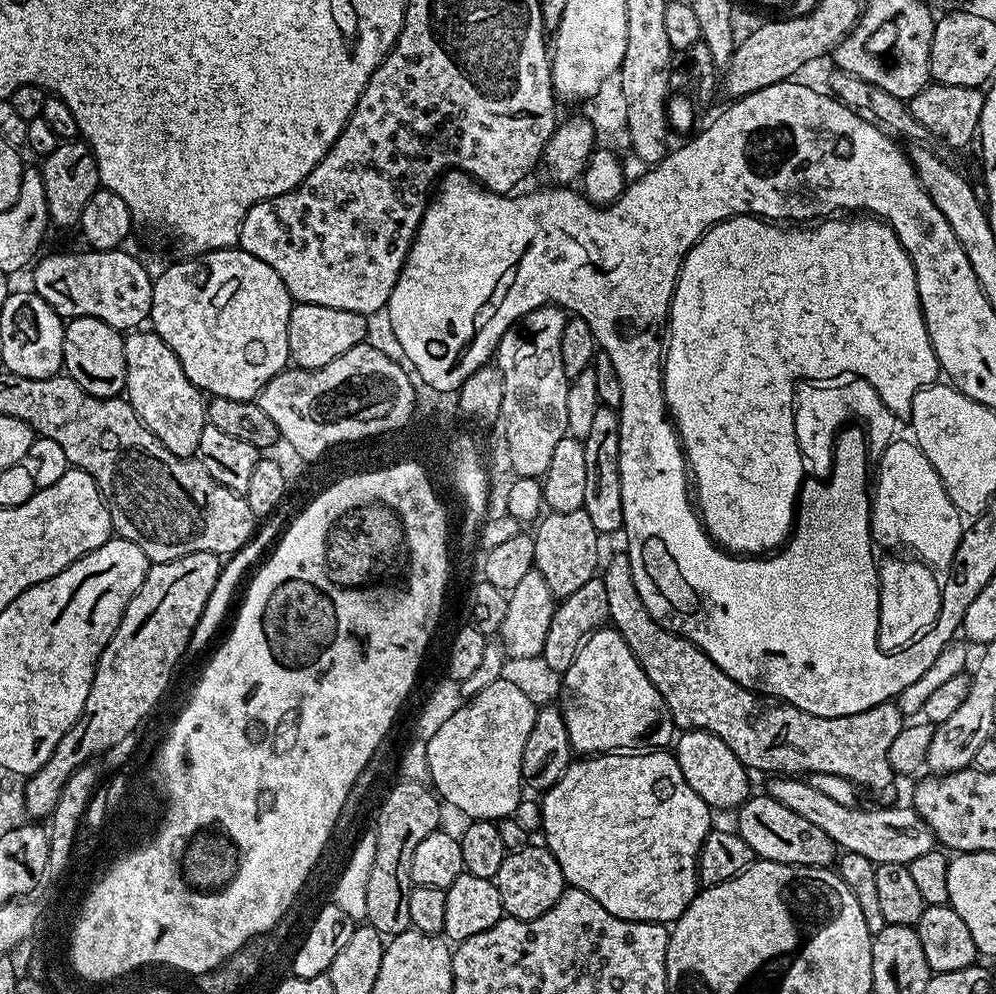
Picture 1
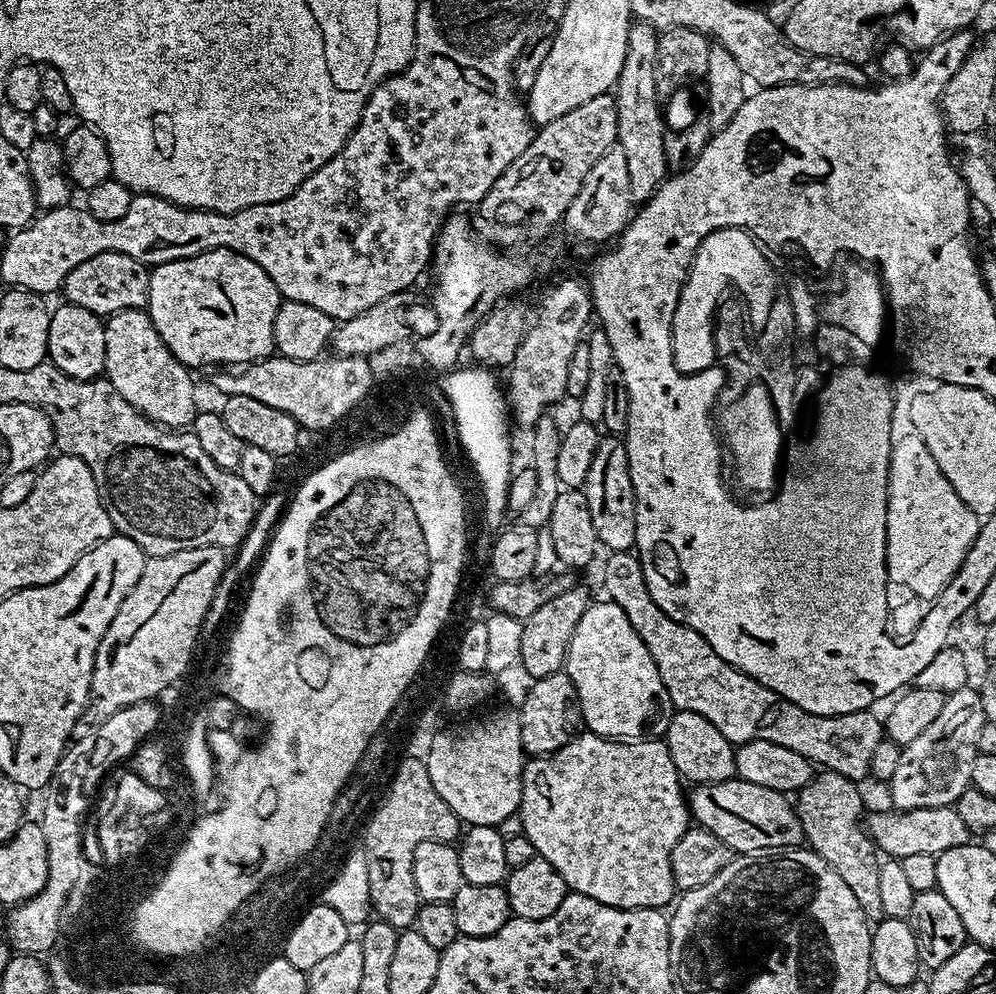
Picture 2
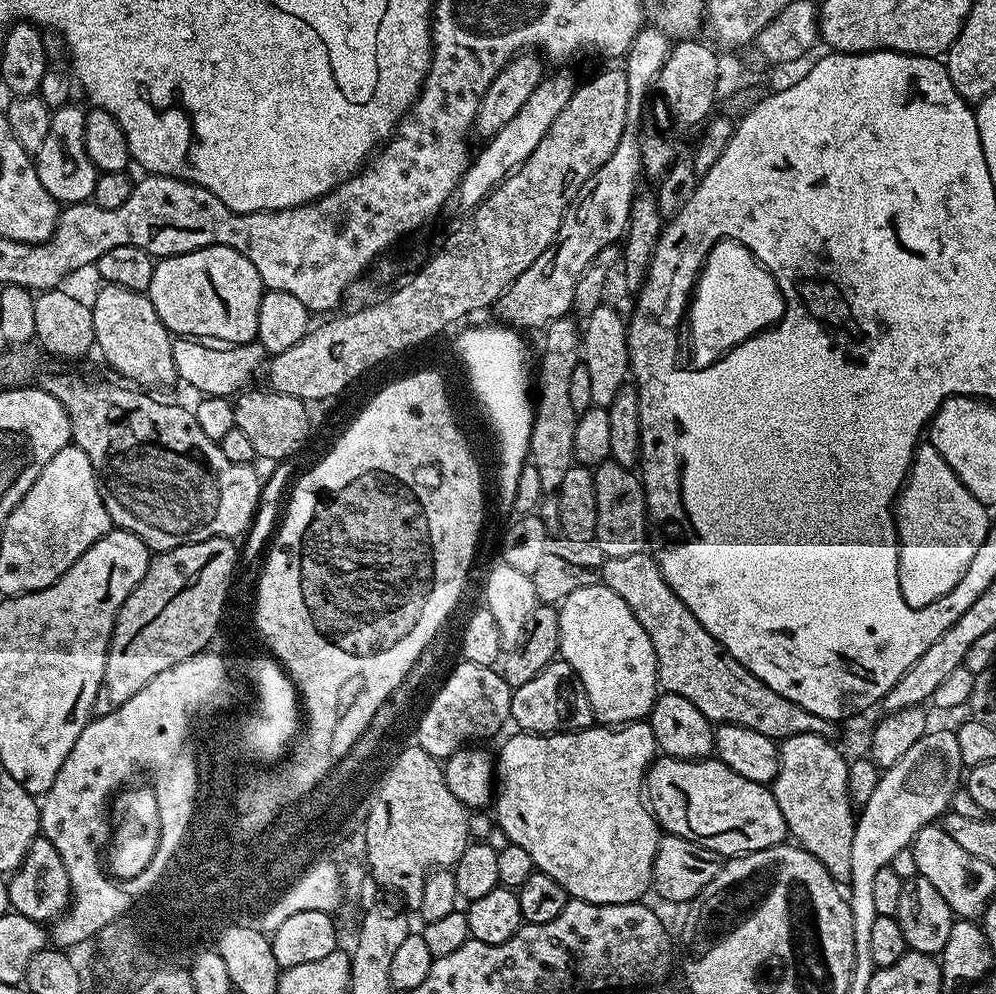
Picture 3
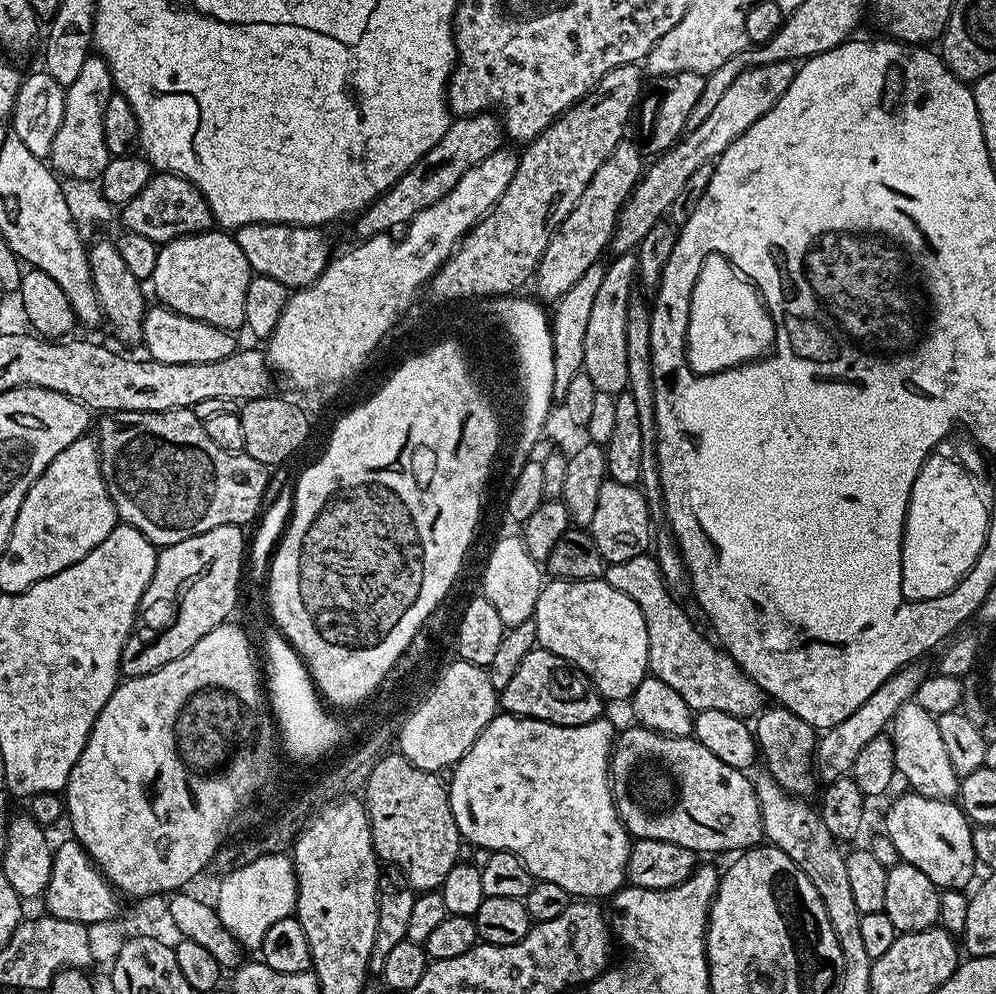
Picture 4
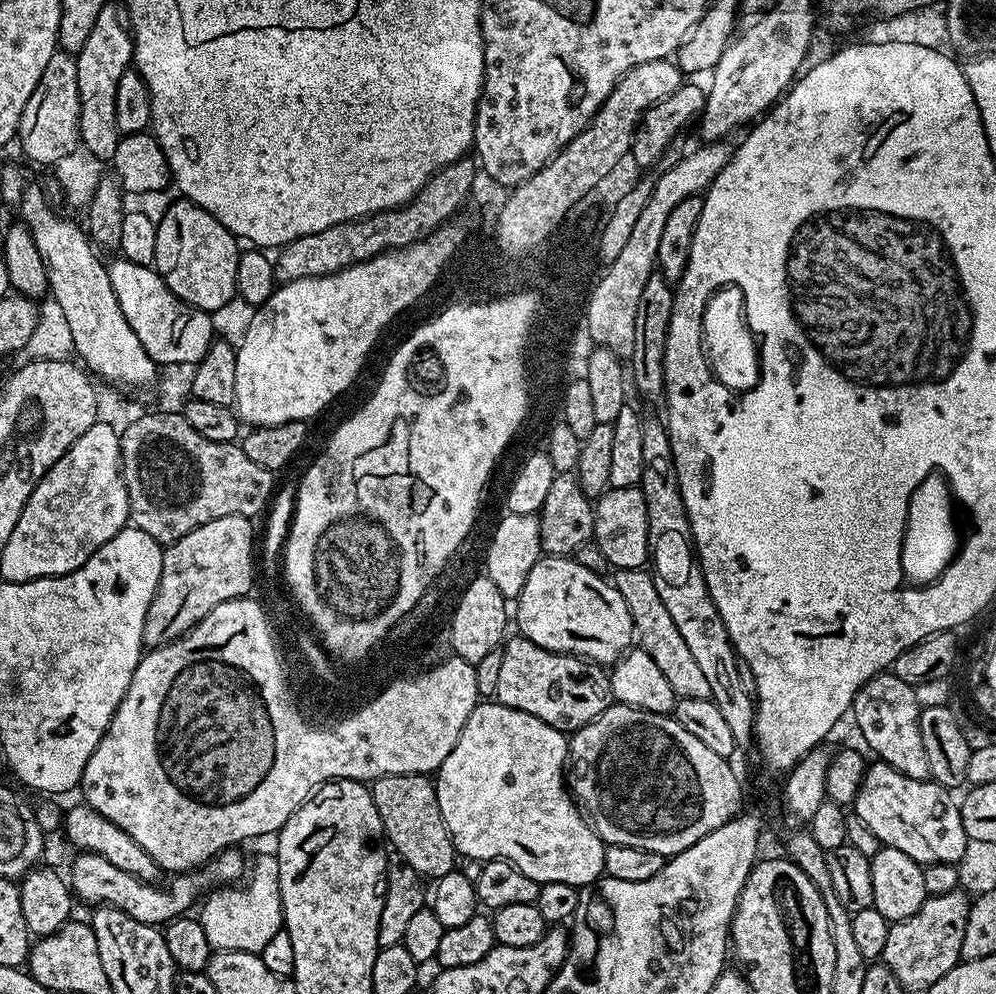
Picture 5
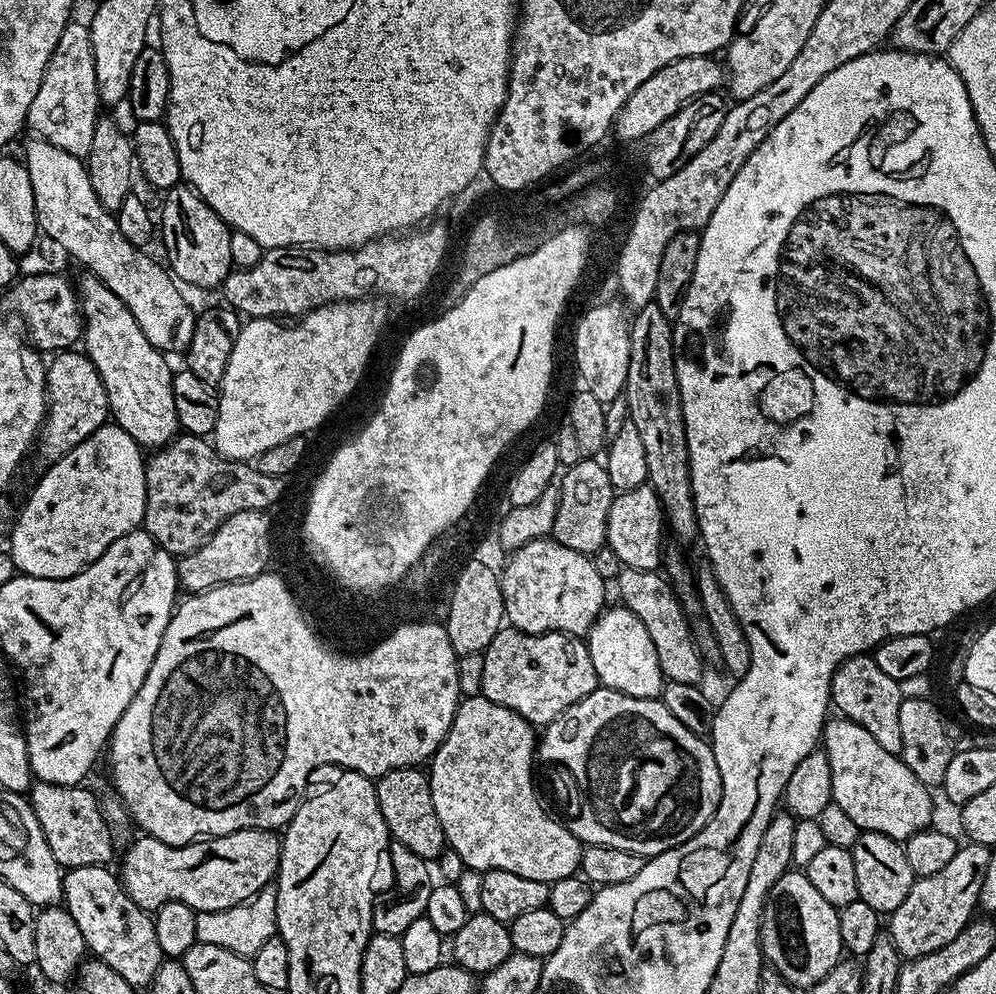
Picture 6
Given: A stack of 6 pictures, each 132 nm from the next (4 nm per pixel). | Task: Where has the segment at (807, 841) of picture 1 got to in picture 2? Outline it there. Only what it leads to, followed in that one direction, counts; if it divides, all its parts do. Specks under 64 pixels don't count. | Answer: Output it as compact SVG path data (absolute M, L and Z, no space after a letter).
M733 778L717 784L695 785L687 801L691 819L699 827L718 834L718 838L722 838L722 842L726 842L726 846L730 846L733 853L760 854L765 850L795 850L805 843L802 822L793 801L778 790L766 790L766 786L754 786L754 782Z

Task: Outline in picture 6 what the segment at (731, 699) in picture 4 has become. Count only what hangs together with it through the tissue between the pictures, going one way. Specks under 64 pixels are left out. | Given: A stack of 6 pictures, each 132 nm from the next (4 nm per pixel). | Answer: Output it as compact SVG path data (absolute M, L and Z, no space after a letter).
M621 567L619 574L616 575L614 587L620 591L619 603L634 614L638 614L638 618L642 618L642 626L646 626L650 639L654 641L658 666L662 666L665 681L700 684L703 681L706 664L696 646L689 617L681 607L680 601L676 599L676 594L667 579L659 571Z

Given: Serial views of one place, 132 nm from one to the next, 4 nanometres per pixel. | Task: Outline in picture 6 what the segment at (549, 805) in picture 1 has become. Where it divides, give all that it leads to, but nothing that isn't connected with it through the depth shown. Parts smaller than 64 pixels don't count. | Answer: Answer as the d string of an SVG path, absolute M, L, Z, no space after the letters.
M466 696L461 699L459 706L454 714L454 722L446 734L446 738L440 743L440 749L432 756L430 761L430 771L428 772L428 781L430 790L434 798L434 814L438 814L438 822L442 822L444 838L449 849L452 848L460 855L460 860L469 869L475 870L481 874L494 870L510 870L510 874L522 874L522 878L534 878L551 882L561 880L567 876L577 875L580 866L580 857L582 855L582 842L571 830L567 823L555 820L546 809L540 805L540 800L536 797L536 788L532 785L532 759L535 761L538 756L538 732L533 725L522 719L514 710L506 706L498 706L490 702L485 696Z

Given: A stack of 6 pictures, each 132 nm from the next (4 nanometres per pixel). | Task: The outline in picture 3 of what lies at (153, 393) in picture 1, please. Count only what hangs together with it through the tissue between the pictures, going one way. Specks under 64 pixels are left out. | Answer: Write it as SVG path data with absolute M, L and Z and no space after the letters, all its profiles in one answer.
M101 283L99 287L96 301L91 301L90 307L96 331L95 347L98 352L100 348L105 362L118 375L125 376L120 378L148 390L177 383L172 353L174 337L162 322L162 318L158 318L158 310L154 310L147 294L117 284Z

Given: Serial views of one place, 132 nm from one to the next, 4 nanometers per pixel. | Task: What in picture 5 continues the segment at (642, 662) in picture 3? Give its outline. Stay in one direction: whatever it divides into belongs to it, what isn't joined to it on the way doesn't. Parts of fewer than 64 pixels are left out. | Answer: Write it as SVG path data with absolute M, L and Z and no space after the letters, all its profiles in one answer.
M541 555L534 570L530 570L530 574L526 576L526 586L522 586L522 594L515 597L514 624L515 627L516 624L520 627L517 628L519 635L546 650L582 656L601 666L615 664L634 644L634 629L626 598L618 594L611 579L594 574L594 570L586 570L586 566L578 566L572 556Z

